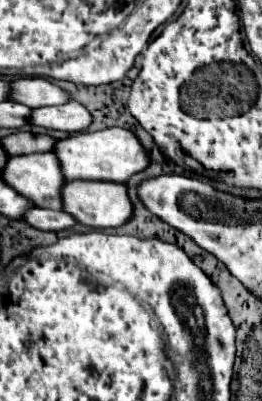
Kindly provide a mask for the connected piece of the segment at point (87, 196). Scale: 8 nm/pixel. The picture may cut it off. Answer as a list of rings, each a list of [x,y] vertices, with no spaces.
[[[69,181],[63,187],[63,211],[75,215],[83,225],[95,229],[121,227],[133,217],[133,205],[129,199],[127,185],[123,183],[101,183],[101,181]]]

